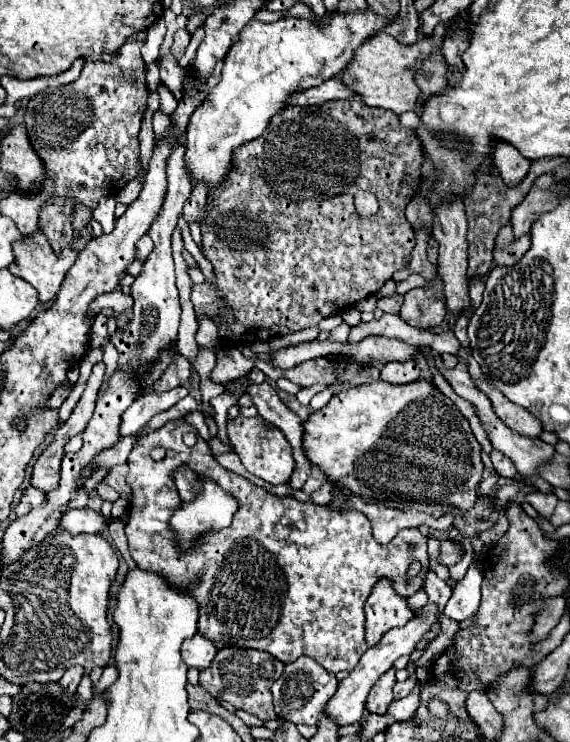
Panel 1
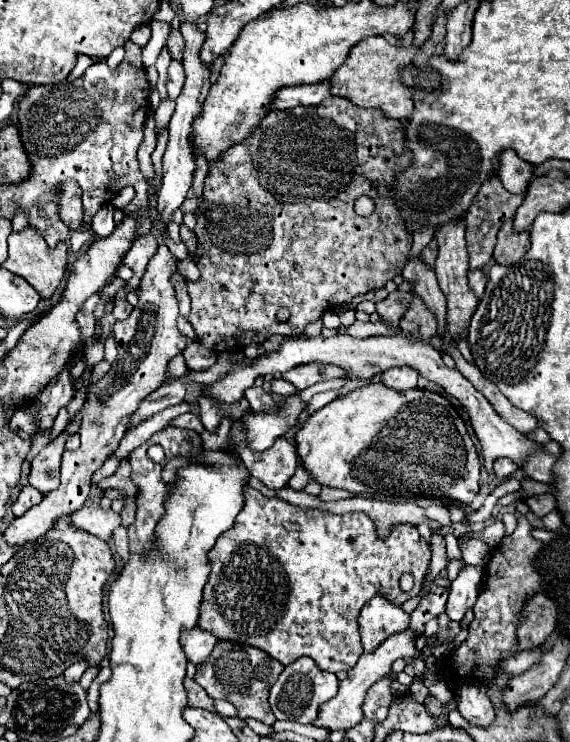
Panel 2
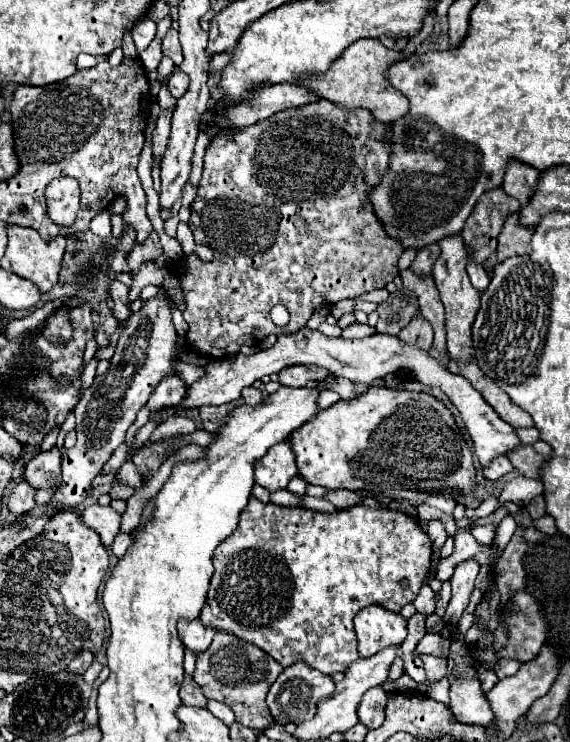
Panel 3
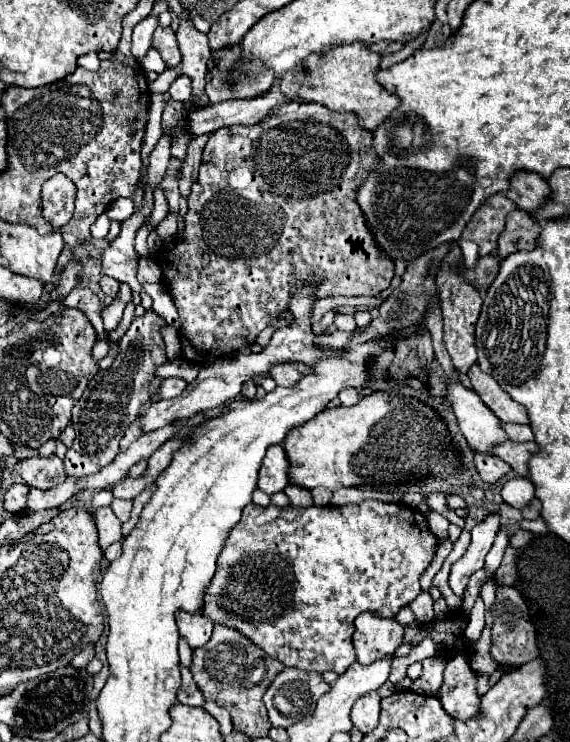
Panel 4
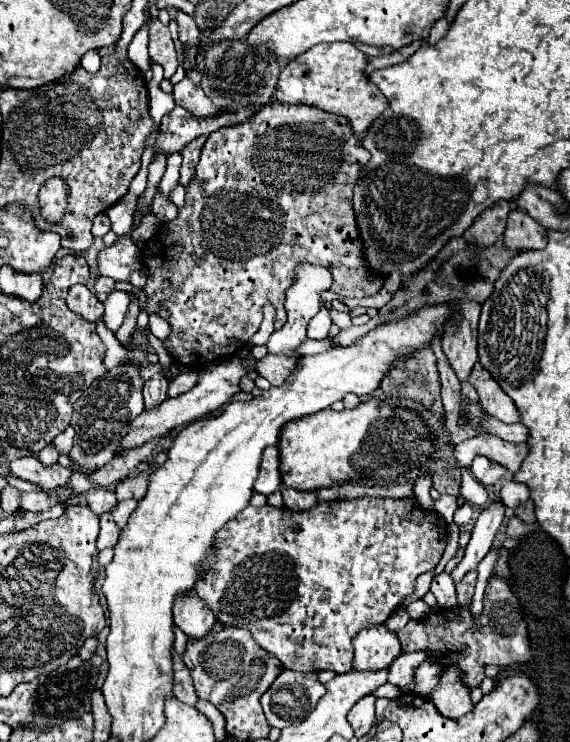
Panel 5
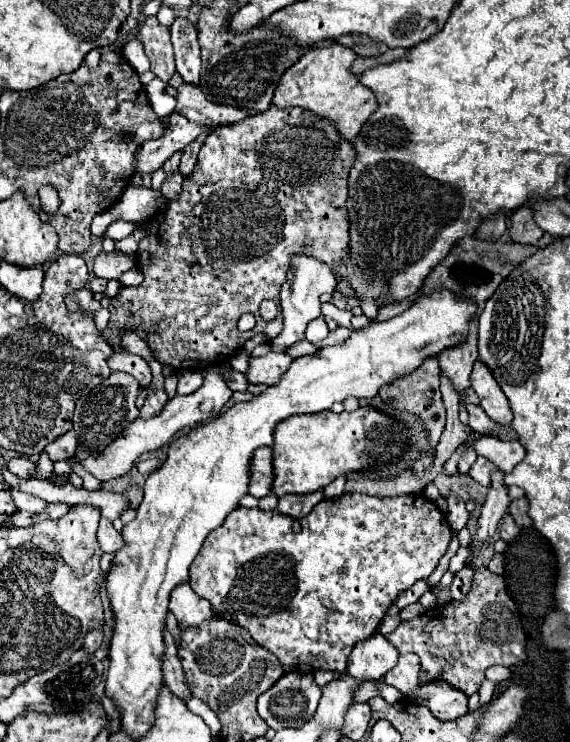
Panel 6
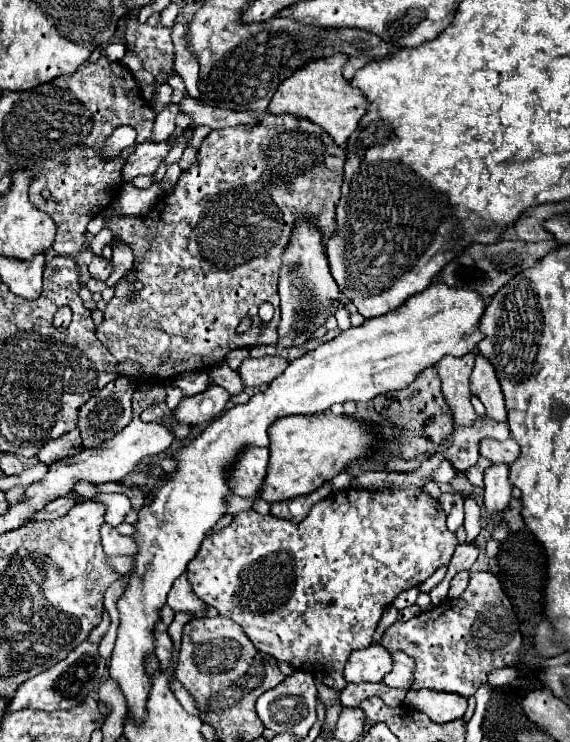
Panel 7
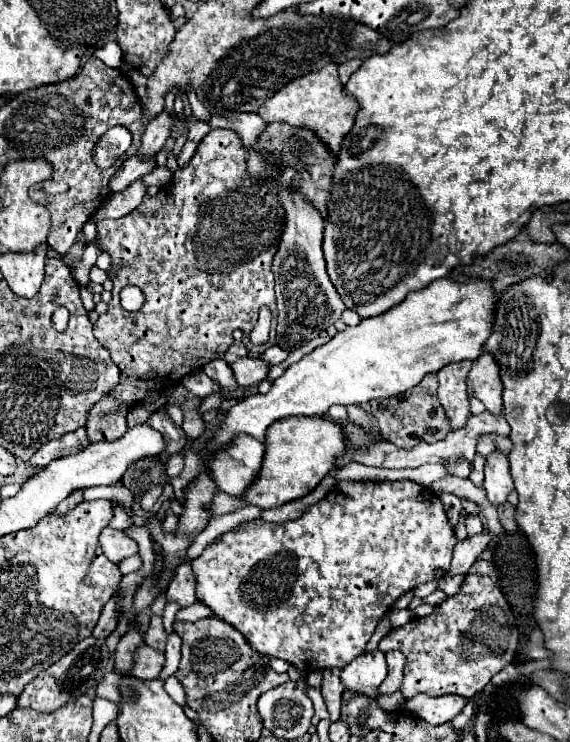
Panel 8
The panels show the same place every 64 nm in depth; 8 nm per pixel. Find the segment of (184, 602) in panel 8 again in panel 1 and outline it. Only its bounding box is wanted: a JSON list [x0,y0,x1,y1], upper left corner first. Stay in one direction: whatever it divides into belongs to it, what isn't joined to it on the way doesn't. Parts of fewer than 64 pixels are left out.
[182,634,216,670]

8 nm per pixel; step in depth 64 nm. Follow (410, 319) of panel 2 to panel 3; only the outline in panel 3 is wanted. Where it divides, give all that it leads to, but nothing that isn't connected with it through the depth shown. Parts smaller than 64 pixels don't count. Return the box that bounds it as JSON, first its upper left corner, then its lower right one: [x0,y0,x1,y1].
[398,312,434,350]

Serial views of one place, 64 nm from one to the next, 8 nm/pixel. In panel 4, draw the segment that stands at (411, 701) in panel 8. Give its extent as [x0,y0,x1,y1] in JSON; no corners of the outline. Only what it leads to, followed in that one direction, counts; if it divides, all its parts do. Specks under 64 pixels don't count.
[440,652,480,720]

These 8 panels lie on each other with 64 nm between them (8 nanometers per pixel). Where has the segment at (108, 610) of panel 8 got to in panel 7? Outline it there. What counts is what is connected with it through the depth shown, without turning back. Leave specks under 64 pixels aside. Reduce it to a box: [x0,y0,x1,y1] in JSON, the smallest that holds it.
[88,612,110,644]

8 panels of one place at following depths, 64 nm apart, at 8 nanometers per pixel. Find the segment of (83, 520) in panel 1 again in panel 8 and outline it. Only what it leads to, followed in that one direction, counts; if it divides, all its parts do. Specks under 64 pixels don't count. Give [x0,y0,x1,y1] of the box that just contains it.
[100,526,138,564]

